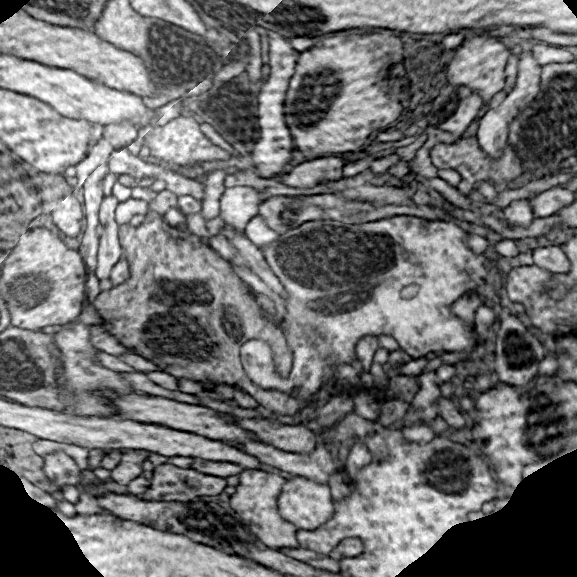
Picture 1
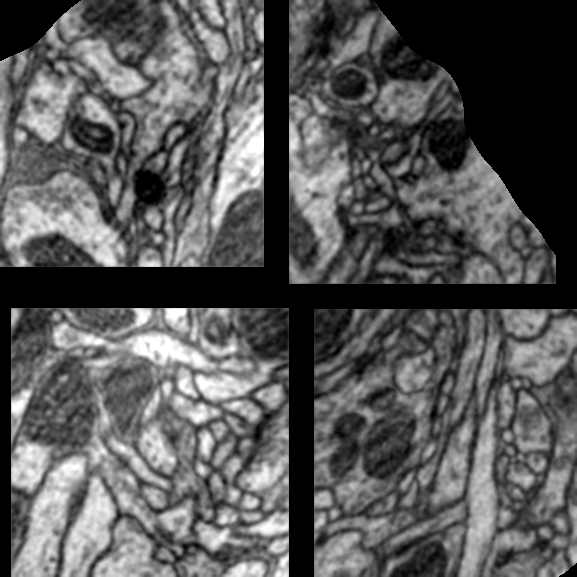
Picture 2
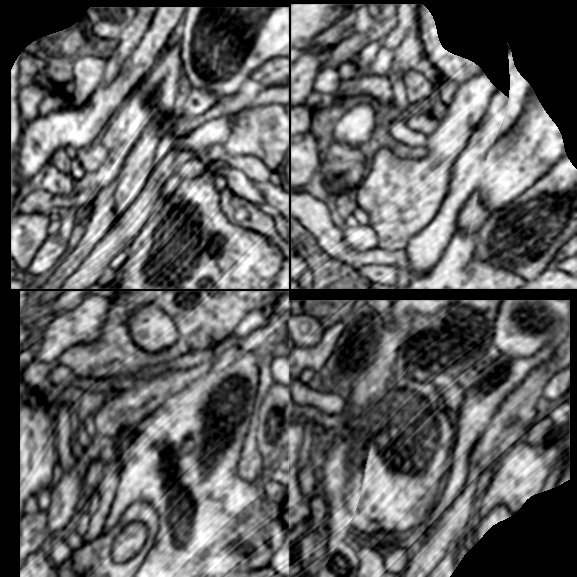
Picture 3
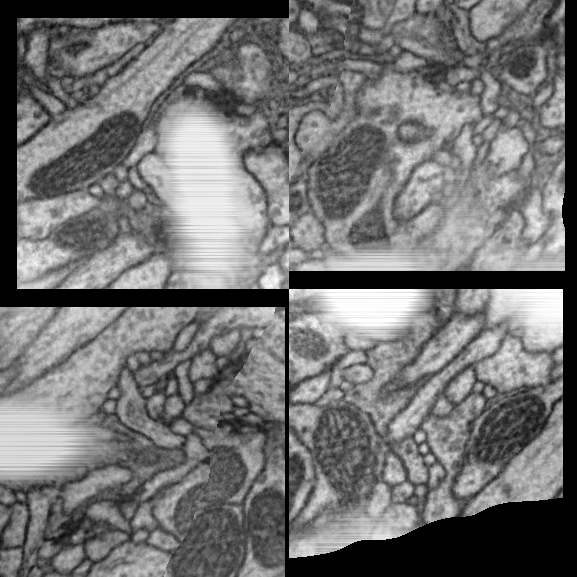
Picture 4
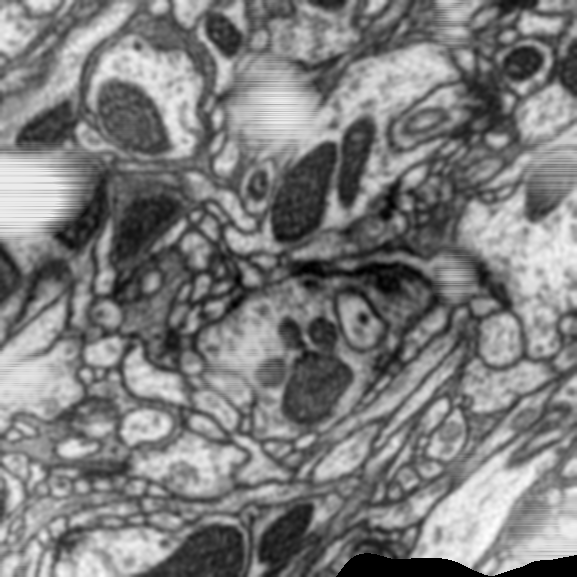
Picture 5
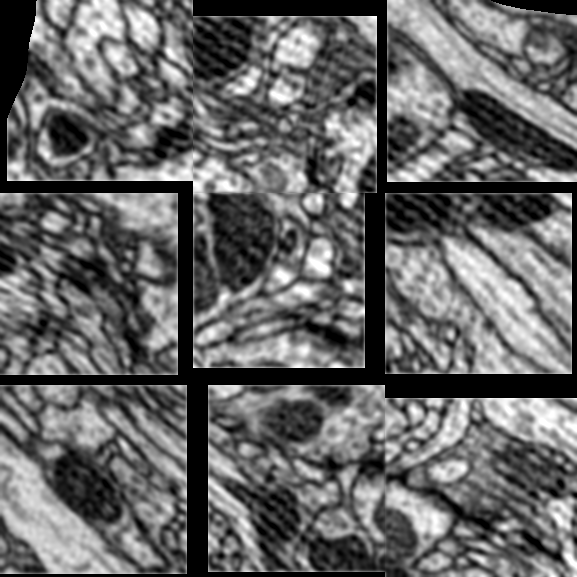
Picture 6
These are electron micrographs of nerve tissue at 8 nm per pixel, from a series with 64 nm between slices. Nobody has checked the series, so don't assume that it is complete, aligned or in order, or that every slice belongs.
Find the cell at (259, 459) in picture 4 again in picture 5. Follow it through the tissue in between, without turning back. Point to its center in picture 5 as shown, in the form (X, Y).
(197, 470)

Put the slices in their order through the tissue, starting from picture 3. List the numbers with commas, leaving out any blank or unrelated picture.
3, 5, 2, 1, 6, 4

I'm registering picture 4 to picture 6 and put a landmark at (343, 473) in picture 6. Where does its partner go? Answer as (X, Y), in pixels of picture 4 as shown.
(277, 434)

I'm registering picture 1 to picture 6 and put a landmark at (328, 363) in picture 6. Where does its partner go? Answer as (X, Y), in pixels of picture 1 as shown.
(169, 254)

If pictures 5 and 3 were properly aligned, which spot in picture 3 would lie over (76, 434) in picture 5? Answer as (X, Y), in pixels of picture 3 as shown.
(360, 140)

